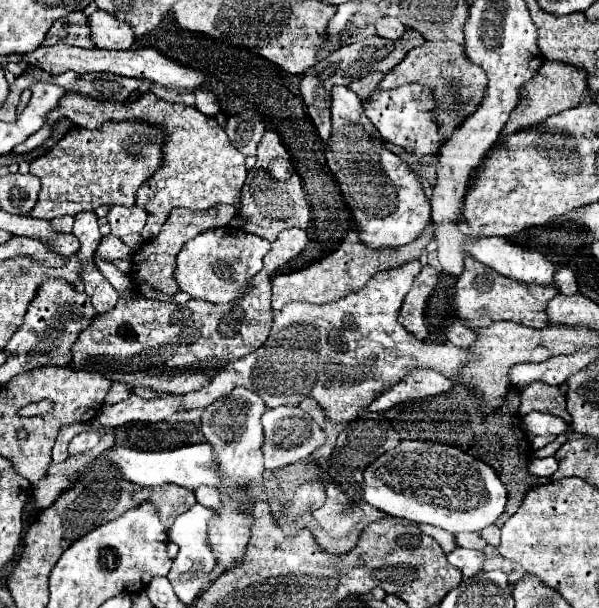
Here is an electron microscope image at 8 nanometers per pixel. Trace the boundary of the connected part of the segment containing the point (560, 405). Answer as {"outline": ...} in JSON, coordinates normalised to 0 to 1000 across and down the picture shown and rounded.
{"outline":[[[893,628],[870,641],[870,668],[866,684],[876,684],[883,678],[913,678],[927,684],[937,684],[950,694],[950,678],[943,671],[943,648],[933,635],[917,635],[907,628]]]}

